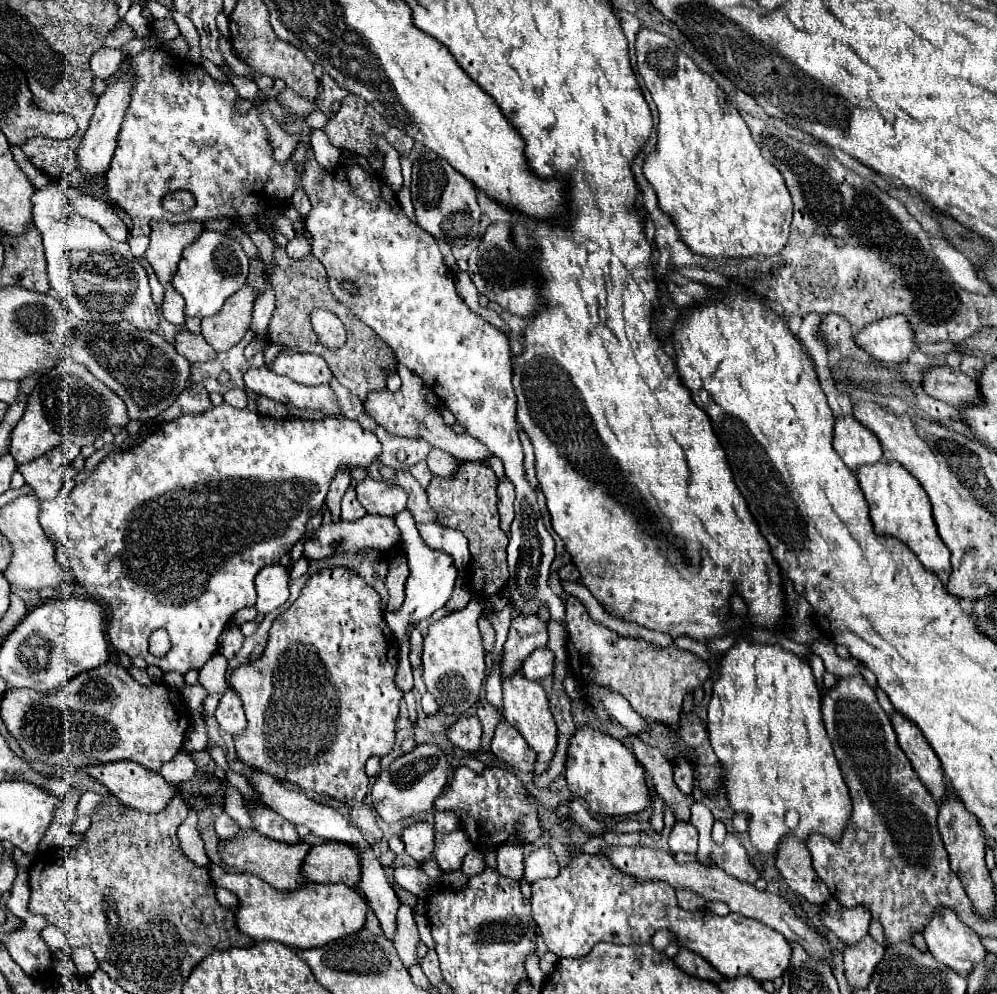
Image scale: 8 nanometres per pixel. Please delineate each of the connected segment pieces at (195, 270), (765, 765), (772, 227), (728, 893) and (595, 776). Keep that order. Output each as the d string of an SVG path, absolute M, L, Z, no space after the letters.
M202 232L194 242L182 250L182 258L172 276L174 290L184 298L184 314L190 318L214 316L224 302L236 294L248 278L248 256L242 246L220 232Z
M738 640L720 662L720 678L714 684L712 700L708 704L708 738L724 770L722 778L728 806L736 814L748 816L750 842L758 852L776 856L790 834L804 844L808 844L808 838L814 834L822 834L840 844L848 818L852 816L852 800L826 736L820 694L806 660L780 646Z
M642 28L636 36L636 58L638 72L650 90L660 116L658 146L646 158L644 174L658 196L660 210L668 214L678 228L680 240L690 252L716 260L778 256L788 244L792 198L782 174L762 156L734 104L728 102L718 84L708 74L700 72L698 66L664 34Z
M612 846L608 852L606 852L608 860L620 868L622 872L638 878L638 880L664 880L668 882L672 888L680 890L692 890L696 894L700 894L702 898L706 898L708 902L714 902L714 900L722 900L728 904L728 908L732 912L738 912L742 916L748 916L748 918L756 918L760 920L762 924L778 930L786 940L790 942L798 942L806 948L808 954L812 954L814 958L830 964L830 952L828 952L828 946L826 946L826 940L822 936L818 936L816 932L812 932L804 920L800 920L800 916L792 910L792 906L780 898L778 894L770 894L770 892L760 892L756 890L752 884L746 884L746 882L740 882L738 878L732 878L728 876L724 870L720 868L706 868L704 864L678 864L674 860L672 854L664 852L664 850L652 850L652 848L642 848L642 846Z
M592 728L576 730L572 736L564 776L570 792L584 798L590 810L596 814L610 818L630 816L646 810L652 804L652 796L644 780L644 768L638 764L636 756L620 740Z

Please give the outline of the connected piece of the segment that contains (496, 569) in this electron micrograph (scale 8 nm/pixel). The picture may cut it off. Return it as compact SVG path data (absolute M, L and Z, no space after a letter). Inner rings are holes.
M464 462L462 468L452 478L434 476L426 494L428 504L436 512L436 522L440 526L462 532L468 538L470 546L470 564L466 568L466 582L474 596L488 598L498 596L506 588L509 572L507 566L508 538L500 528L500 514L496 508L496 488L498 478L494 470L490 470L482 462Z

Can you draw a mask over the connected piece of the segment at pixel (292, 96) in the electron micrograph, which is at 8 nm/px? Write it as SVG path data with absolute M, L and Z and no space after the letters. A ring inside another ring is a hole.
M289 88L276 96L276 100L280 102L284 108L290 110L290 114L297 116L309 115L316 107L315 101L304 99Z

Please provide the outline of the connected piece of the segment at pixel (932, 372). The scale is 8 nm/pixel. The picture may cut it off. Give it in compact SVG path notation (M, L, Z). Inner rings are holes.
M932 366L922 374L922 388L928 396L952 406L980 404L978 386L972 378L952 366Z

